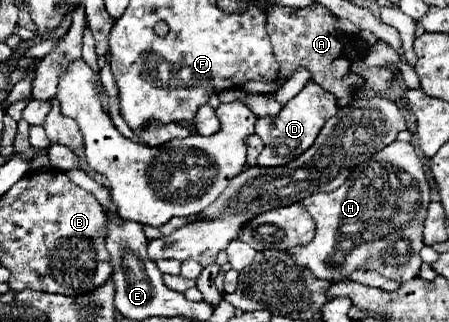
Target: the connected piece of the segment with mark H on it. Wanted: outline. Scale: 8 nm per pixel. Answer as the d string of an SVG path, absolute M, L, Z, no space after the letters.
M395 141L377 151L373 159L365 161L365 165L357 165L357 169L353 169L353 173L347 177L345 185L341 185L337 191L317 193L301 199L299 205L317 221L317 233L309 245L291 247L285 249L285 253L289 253L289 257L297 261L297 265L309 269L317 279L331 283L349 281L351 273L355 271L377 271L379 275L397 283L415 279L421 267L419 251L423 249L423 221L431 197L431 187L419 159L421 157L411 143Z

